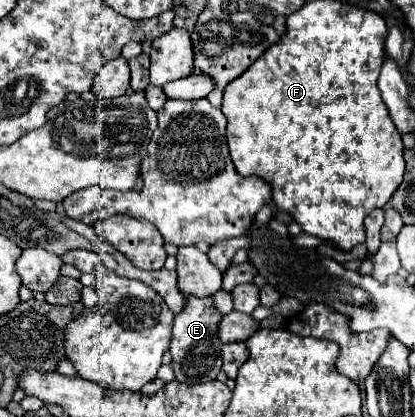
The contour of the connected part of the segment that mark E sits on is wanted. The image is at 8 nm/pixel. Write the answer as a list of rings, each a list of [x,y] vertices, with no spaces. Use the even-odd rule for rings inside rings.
[[[197,296],[187,298],[183,312],[175,316],[173,338],[169,346],[169,352],[173,356],[171,366],[177,382],[197,384],[197,382],[209,382],[217,378],[221,370],[221,346],[223,346],[217,336],[219,320],[221,320],[221,314],[213,308],[211,298],[197,298]]]

